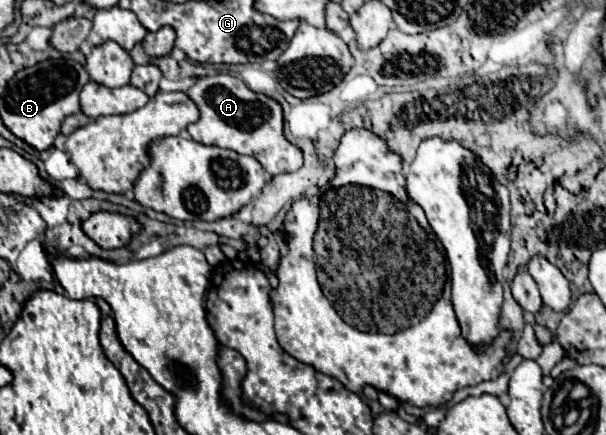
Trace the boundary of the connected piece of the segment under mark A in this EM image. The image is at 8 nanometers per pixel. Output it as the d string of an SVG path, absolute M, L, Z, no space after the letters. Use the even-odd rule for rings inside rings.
M229 74L205 76L199 78L185 94L195 102L201 114L195 124L187 126L187 132L195 142L253 156L271 176L295 172L303 164L299 148L295 148L283 136L281 106L275 100L249 90L239 78L233 78Z

